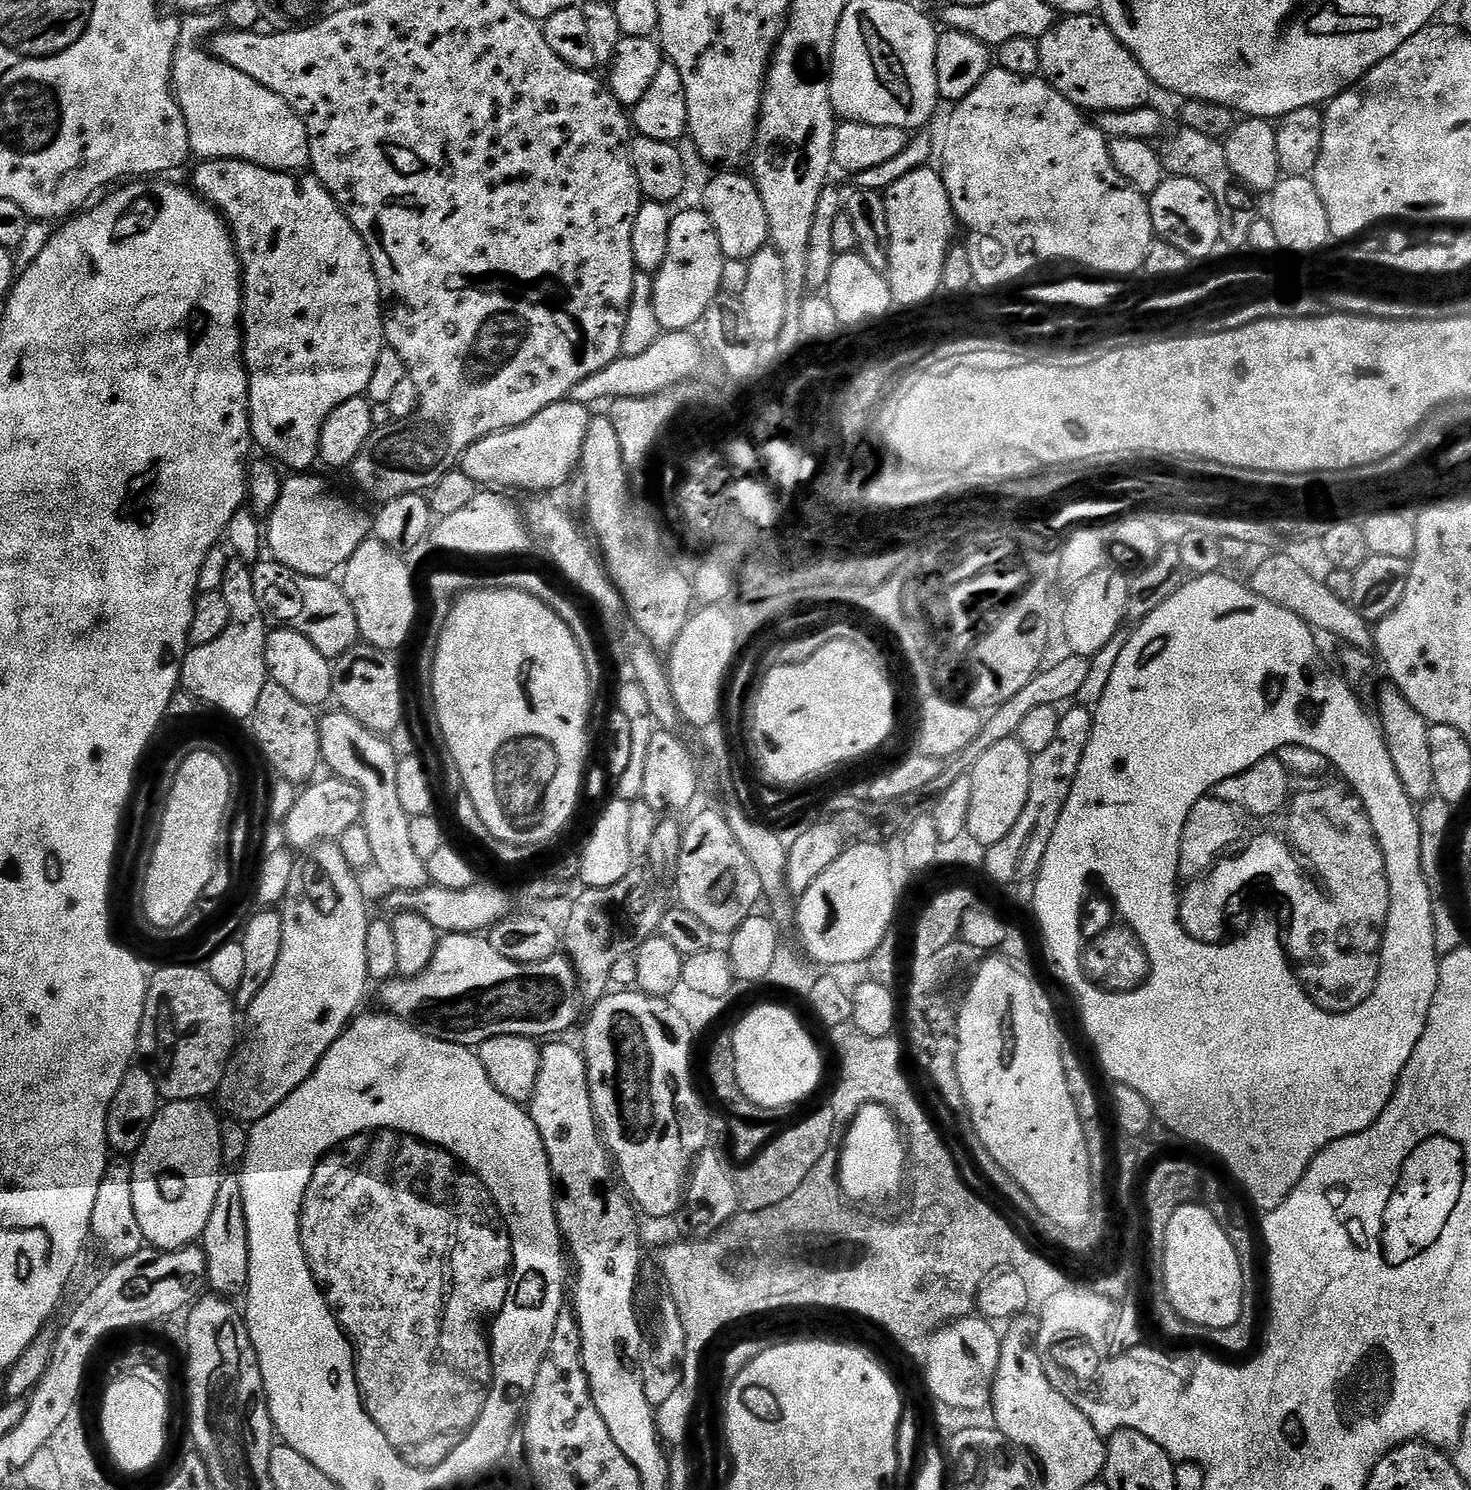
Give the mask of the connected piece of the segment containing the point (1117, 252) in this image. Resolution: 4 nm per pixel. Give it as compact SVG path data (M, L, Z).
M996 66L986 74L986 78L982 78L982 82L978 82L978 86L974 86L974 90L970 90L970 94L966 94L964 100L959 101L953 108L956 109L953 110L952 117L948 120L948 129L944 132L942 175L946 190L950 194L952 208L956 212L956 219L962 225L963 231L964 228L968 231L966 247L970 254L970 266L973 267L976 284L980 282L1000 284L1000 280L1012 280L1012 276L1020 276L1024 268L1030 267L1035 256L1079 258L1088 260L1088 265L1095 268L1112 268L1112 272L1128 272L1128 268L1137 268L1140 265L1144 260L1149 240L1154 238L1148 200L1139 190L1132 187L1114 166L1109 137L1105 136L1104 131L1096 127L1081 109L1071 104L1061 92L1054 90L1052 84L1039 75L1023 76Z

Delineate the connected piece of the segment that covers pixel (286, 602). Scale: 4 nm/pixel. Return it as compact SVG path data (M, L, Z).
M260 562L252 568L254 598L264 612L265 620L281 628L293 628L298 634L310 638L318 650L329 658L346 654L360 640L358 618L354 606L346 598L343 587L335 579L307 576L290 570L284 564Z

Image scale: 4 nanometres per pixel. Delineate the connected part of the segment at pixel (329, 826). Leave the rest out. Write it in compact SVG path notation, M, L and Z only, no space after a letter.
M337 776L326 780L317 779L305 787L287 816L283 825L287 845L299 851L307 851L317 844L338 840L350 826L361 821L364 811L364 792L353 783L346 782Z

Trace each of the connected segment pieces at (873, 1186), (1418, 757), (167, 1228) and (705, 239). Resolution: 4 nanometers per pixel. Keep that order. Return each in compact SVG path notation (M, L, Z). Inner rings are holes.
M862 1104L855 1109L853 1116L856 1117L840 1148L839 1181L843 1195L849 1201L865 1200L868 1204L875 1200L888 1200L898 1195L900 1187L906 1184L910 1152L906 1147L905 1133L891 1110L880 1104Z
M1387 686L1379 698L1378 715L1384 739L1394 762L1397 781L1413 802L1423 802L1431 798L1436 790L1434 765L1430 758L1429 722L1410 706L1409 700L1394 686Z
M194 1100L165 1103L132 1160L134 1214L138 1214L145 1241L160 1252L195 1245L203 1237L214 1198L218 1198L224 1152L220 1149L220 1124L206 1105Z
M699 208L676 212L670 222L666 262L654 273L653 308L664 332L687 332L703 321L710 302L721 295L725 258L710 218Z

